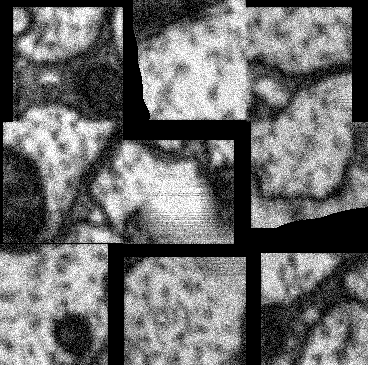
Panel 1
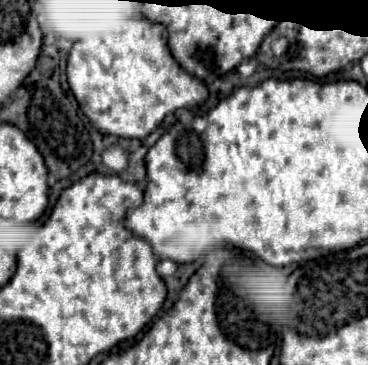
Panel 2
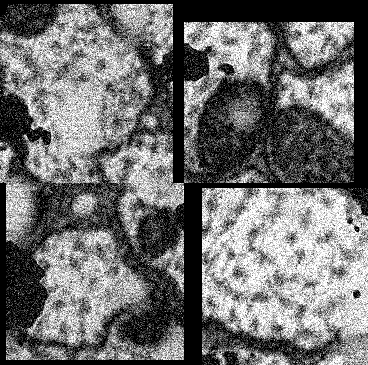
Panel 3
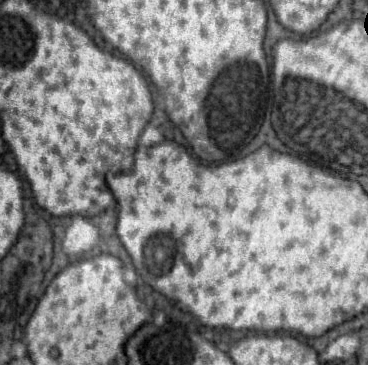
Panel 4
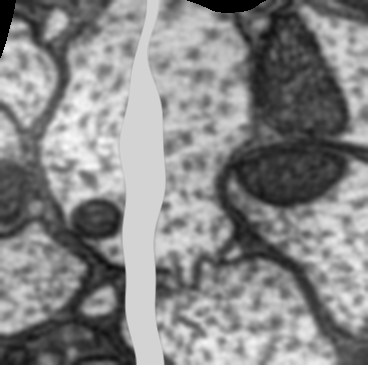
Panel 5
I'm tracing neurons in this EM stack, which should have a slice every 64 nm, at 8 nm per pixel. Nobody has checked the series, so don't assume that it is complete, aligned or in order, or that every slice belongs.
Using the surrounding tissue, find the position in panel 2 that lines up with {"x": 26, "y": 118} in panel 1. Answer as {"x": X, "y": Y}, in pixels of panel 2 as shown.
{"x": 151, "y": 129}

